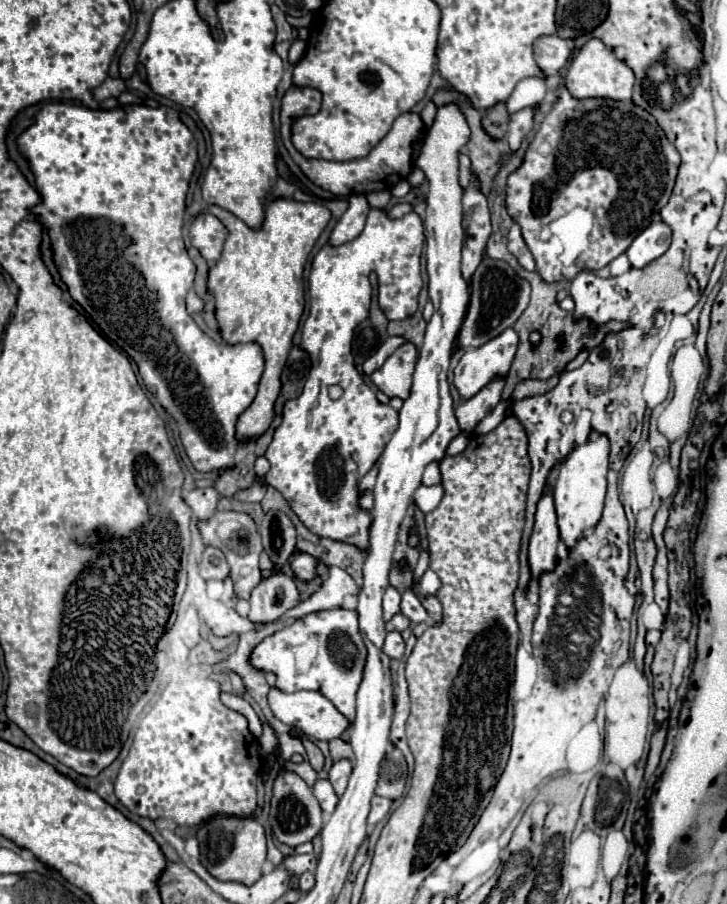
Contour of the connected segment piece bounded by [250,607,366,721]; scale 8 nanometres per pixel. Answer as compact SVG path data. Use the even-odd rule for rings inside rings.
M342 607L310 613L290 627L268 635L250 653L250 665L260 673L274 673L278 689L286 693L300 689L318 691L350 721L354 721L356 713L356 689L362 679L364 663L366 647L358 629L358 613Z

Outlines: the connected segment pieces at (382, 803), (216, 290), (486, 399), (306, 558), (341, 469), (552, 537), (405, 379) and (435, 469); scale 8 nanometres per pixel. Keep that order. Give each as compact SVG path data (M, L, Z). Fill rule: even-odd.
M374 795L374 797L372 797L372 809L370 809L370 815L368 815L368 825L374 827L378 821L382 821L382 819L388 815L390 805L392 805L390 799Z
M276 199L266 207L266 219L260 231L252 231L238 217L216 205L210 207L210 213L228 229L222 255L208 271L208 293L214 297L218 329L230 345L258 343L266 359L258 395L236 421L236 439L248 441L258 439L272 423L274 401L280 393L280 375L304 313L302 271L316 239L330 221L330 211L318 203Z
M494 379L480 393L456 407L456 419L462 431L474 431L474 427L500 403L500 393L504 389L504 379Z
M302 553L302 555L298 555L296 559L290 563L291 570L293 571L296 577L300 577L300 579L312 579L314 575L316 575L316 567L318 567L318 561L314 559L314 557L310 557L310 555L306 555L306 553Z
M372 209L366 219L364 231L354 241L338 247L324 245L314 255L312 271L308 279L310 313L304 323L302 343L300 343L302 349L310 353L312 369L304 383L302 395L286 401L282 423L274 431L274 439L266 449L266 459L270 461L266 483L282 493L282 497L288 501L292 511L304 523L304 527L318 537L350 543L362 551L368 551L370 547L372 517L370 517L370 511L364 511L358 505L358 499L360 499L358 483L368 473L368 469L376 463L376 459L382 455L386 443L392 439L398 427L398 413L390 405L382 405L376 399L374 391L362 381L360 373L356 371L354 359L352 359L352 335L354 335L354 327L360 321L364 321L370 311L372 287L368 277L372 271L378 275L380 309L388 319L406 319L416 311L418 293L422 287L422 277L420 277L422 247L424 247L424 223L414 211L392 221L386 217L382 209ZM328 385L340 385L344 389L344 395L338 401L332 401L326 391Z
M544 495L538 503L534 533L530 537L530 549L528 549L528 563L530 563L532 581L540 579L542 573L552 571L556 567L558 539L560 537L558 537L554 503L552 503L550 495Z
M404 343L386 359L386 363L380 369L376 369L370 375L370 379L390 399L392 397L406 399L412 387L414 365L416 365L416 347L412 343Z
M434 461L434 463L430 463L430 465L426 467L424 477L422 477L422 483L424 483L424 485L438 485L440 481L442 481L442 477L440 477L440 463Z

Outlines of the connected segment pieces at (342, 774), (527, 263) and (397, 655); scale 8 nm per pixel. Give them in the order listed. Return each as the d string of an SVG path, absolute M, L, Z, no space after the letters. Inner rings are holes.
M340 759L340 761L336 761L336 763L332 765L332 769L330 769L330 773L328 773L328 779L330 779L334 791L338 793L338 797L346 791L350 773L352 773L352 761L348 761L348 759Z
M514 223L510 233L508 233L508 251L518 259L518 263L526 269L526 271L534 271L534 259L530 249L526 247L522 235L520 235L520 227Z
M392 631L386 635L386 643L384 643L384 653L392 659L402 659L404 657L404 639L398 631Z

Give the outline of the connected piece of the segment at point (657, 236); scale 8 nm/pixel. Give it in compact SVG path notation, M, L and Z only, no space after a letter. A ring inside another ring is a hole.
M652 223L648 229L644 229L630 245L630 249L626 251L632 267L644 267L650 261L662 257L672 241L672 229L664 223Z

